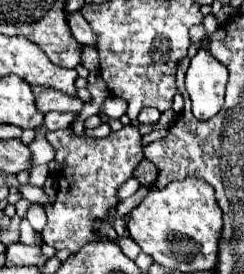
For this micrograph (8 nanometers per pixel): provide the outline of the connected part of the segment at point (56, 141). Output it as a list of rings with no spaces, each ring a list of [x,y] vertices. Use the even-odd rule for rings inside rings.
[[[71,126],[65,130],[55,130],[55,132],[47,132],[47,140],[49,144],[55,148],[55,160],[63,166],[67,166],[57,182],[57,198],[53,204],[45,206],[47,212],[47,226],[41,232],[41,238],[45,244],[53,246],[53,248],[67,248],[71,254],[75,254],[77,250],[81,250],[85,244],[93,242],[93,240],[105,240],[93,234],[93,224],[97,220],[107,220],[107,214],[113,206],[117,206],[117,188],[131,178],[133,168],[141,162],[143,158],[143,150],[141,150],[141,134],[137,130],[137,126],[123,126],[119,132],[111,132],[107,138],[89,138],[89,136],[75,136],[71,132]]]

